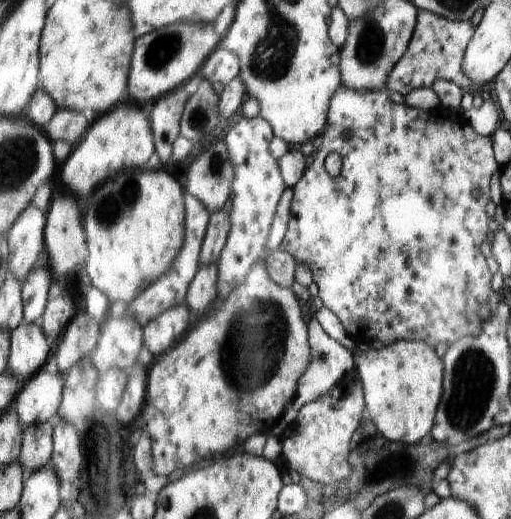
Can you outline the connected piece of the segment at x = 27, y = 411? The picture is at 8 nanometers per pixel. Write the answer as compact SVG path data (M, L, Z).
M43 368L26 381L25 389L18 396L18 414L24 429L43 425L59 414L67 377L60 371L51 373Z

